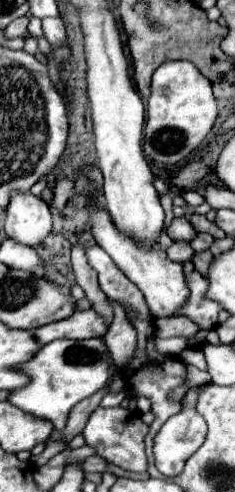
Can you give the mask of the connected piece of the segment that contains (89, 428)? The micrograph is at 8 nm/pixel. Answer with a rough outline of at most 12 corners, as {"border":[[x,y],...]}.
{"border":[[97,407],[83,437],[105,461],[145,471],[149,425],[127,407]]}

